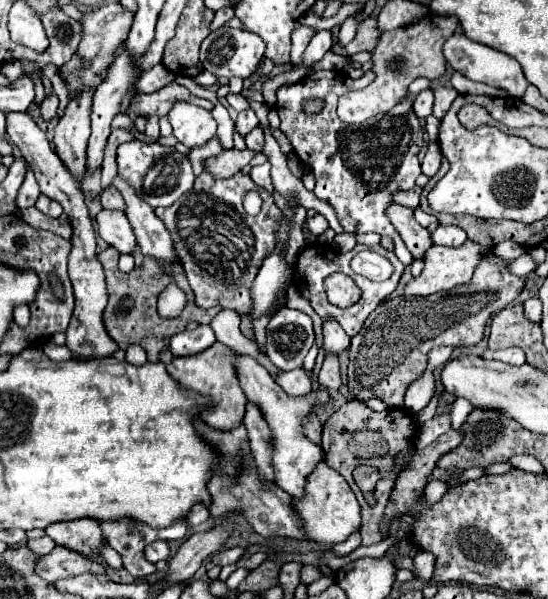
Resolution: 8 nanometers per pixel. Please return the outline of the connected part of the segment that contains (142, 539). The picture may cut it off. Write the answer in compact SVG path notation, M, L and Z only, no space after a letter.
M113 519L109 523L101 523L101 527L105 539L123 557L123 565L133 577L145 577L155 573L155 569L147 569L153 567L145 559L145 547L149 543L159 539L173 541L185 537L187 533L187 525L181 523L181 519L165 529L155 529L147 523L137 523L135 519Z

